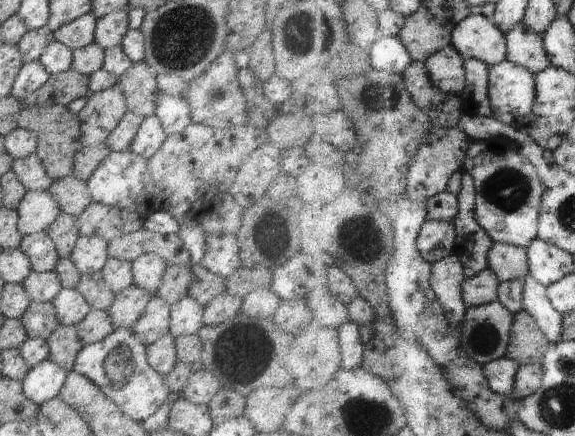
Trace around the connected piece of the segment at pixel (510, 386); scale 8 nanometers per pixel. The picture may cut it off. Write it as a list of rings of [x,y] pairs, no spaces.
[[[509,357],[495,360],[485,365],[487,377],[491,379],[491,387],[501,395],[514,399],[518,373],[521,364]]]

